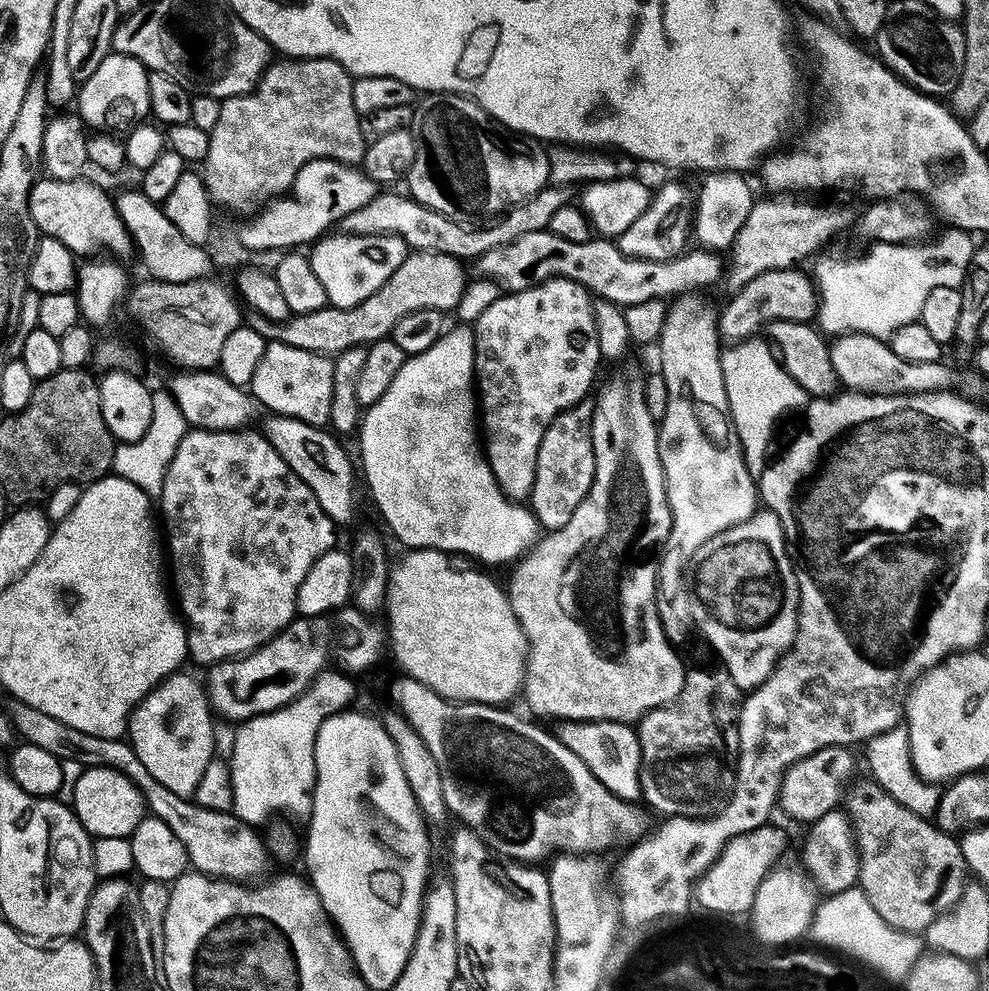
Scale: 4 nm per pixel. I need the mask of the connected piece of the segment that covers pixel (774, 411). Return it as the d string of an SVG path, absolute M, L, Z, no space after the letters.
M749 338L733 343L723 349L720 361L732 411L732 423L741 441L752 440L752 448L750 444L746 452L748 469L753 474L759 474L765 466L764 450L768 446L768 438L776 419L790 408L799 409L805 403L806 393L802 386L798 386L798 382L794 382L794 378L790 378L767 339Z

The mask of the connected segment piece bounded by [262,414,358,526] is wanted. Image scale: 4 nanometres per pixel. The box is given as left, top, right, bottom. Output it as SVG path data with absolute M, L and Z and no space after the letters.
M272 414L267 418L269 419L268 425L262 428L263 435L267 436L268 441L274 446L274 450L278 450L278 454L284 459L286 466L290 466L290 470L294 470L294 474L298 474L298 478L302 478L302 482L306 482L306 486L310 486L314 498L318 498L322 510L330 517L333 524L343 526L343 524L350 523L356 516L356 476L358 480L358 472L357 469L356 472L352 469L352 460L348 457L347 450L339 444L341 441L323 427L307 424L289 416Z

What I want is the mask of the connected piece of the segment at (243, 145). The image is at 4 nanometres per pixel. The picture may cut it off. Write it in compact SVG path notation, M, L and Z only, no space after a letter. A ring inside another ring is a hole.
M276 58L269 63L268 67L264 69L264 72L261 74L260 79L257 80L255 89L250 92L243 92L241 96L231 96L228 100L220 101L221 113L218 115L218 122L214 128L208 132L208 153L206 154L206 158L202 162L202 175L204 177L204 185L206 186L206 190L208 191L208 196L211 197L213 205L219 206L220 204L224 208L230 208L234 212L248 212L244 214L252 214L257 210L264 207L265 204L268 203L269 200L274 200L278 196L283 196L285 193L291 189L292 183L294 182L294 178L298 174L298 170L302 170L302 166L306 166L306 162L310 162L311 160L341 160L343 164L351 164L353 166L359 165L364 158L364 150L366 147L366 141L364 135L362 134L362 112L359 108L356 109L356 92L352 89L352 83L354 83L353 77L350 75L348 69L343 68L338 61L333 60L331 58Z

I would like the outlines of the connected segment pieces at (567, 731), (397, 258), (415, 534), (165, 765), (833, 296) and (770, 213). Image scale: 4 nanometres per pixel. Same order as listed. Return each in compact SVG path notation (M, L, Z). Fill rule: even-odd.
M566 720L557 723L554 732L559 740L585 763L606 791L610 791L622 800L636 802L641 799L640 740L636 736L636 728L631 723L623 724L617 720Z
M325 234L311 245L310 259L314 274L318 274L322 287L326 289L329 305L334 308L358 306L358 302L370 298L370 294L374 294L374 290L378 290L378 286L402 266L410 251L407 242L397 236L332 235Z
M457 326L458 328L452 328L445 331L437 340L434 342L434 346L430 346L426 350L422 350L418 354L414 354L413 356L408 356L404 361L404 365L402 366L402 370L398 370L398 374L394 374L394 382L390 382L390 390L386 390L386 394L382 394L382 398L378 398L378 402L374 402L373 404L367 405L366 411L363 413L362 419L358 425L358 437L360 436L360 460L364 463L364 472L362 468L362 476L368 479L368 488L372 491L372 500L376 503L376 508L380 511L380 516L382 519L388 523L388 528L393 532L394 535L397 536L398 539L401 540L405 545L403 546L405 549L411 550L414 548L436 548L442 553L445 554L453 554L452 552L461 552L464 556L473 556L476 560L481 560L484 564L508 564L511 560L516 560L520 555L523 554L524 551L527 550L528 547L535 545L538 540L538 536L536 538L536 532L538 533L538 525L536 523L536 515L532 512L531 507L525 506L523 503L517 502L515 500L510 500L504 496L502 490L499 488L498 482L495 480L495 475L492 473L491 466L488 464L488 457L486 457L485 453L482 451L481 441L478 439L478 400L474 395L474 373L476 371L476 334L475 331L471 327L468 326Z
M178 670L178 678L170 675L166 686L157 684L133 708L126 736L138 758L142 758L142 766L146 766L166 790L174 790L174 784L168 782L188 782L190 778L199 781L214 758L212 747L216 740L212 737L212 716L205 681L188 670Z
M944 236L941 240L933 239L931 242L920 242L911 244L877 244L873 243L872 248L865 256L852 256L849 260L839 260L838 257L832 256L829 260L815 261L816 272L814 271L814 283L818 293L818 328L821 333L829 334L833 337L843 336L845 332L861 332L862 334L870 334L876 336L879 340L888 340L902 326L917 323L922 314L922 306L925 305L926 298L930 295L930 290L936 286L950 286L959 289L962 284L962 260L960 264L960 252L956 248L952 248L956 244L956 240L952 236Z
M780 194L777 195L775 198L768 198L772 200L760 200L757 199L755 203L752 205L752 209L750 210L749 217L746 218L746 222L743 222L742 228L738 230L737 238L730 247L730 254L732 254L732 261L727 261L726 264L726 282L728 280L728 284L730 286L729 289L735 290L737 288L741 288L742 286L746 286L746 282L750 282L754 278L758 278L758 274L766 274L766 270L778 270L779 268L790 268L796 265L799 265L801 262L799 260L804 260L807 256L815 257L817 253L816 251L819 250L820 247L823 246L827 240L832 240L835 238L836 235L839 234L840 231L843 230L844 227L847 226L848 223L853 223L854 220L854 212L852 216L852 212L848 208L843 208L840 204L815 204L815 199L812 198L797 198L795 195L792 194Z

